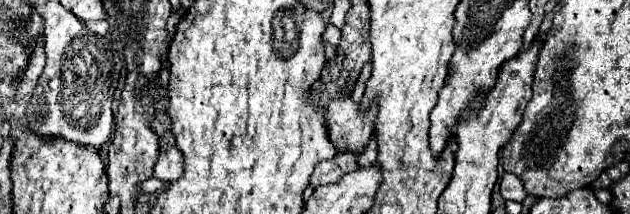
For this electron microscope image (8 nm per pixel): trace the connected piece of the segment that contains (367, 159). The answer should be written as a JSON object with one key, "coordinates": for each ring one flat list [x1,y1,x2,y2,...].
{"coordinates":[[373,132,366,150,359,157,358,163,360,167,368,167,376,160,378,155,377,149,376,136]]}

